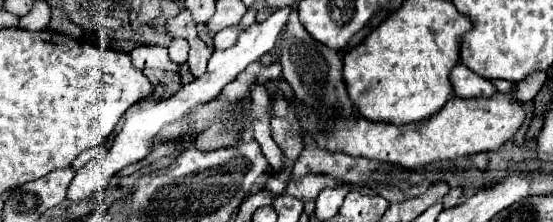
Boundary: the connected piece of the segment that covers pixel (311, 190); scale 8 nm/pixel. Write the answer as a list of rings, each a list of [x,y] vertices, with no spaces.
[[[308,174],[300,182],[292,180],[286,192],[296,196],[296,198],[300,198],[302,202],[306,202],[306,200],[314,200],[318,196],[318,192],[322,188],[326,188],[326,186],[338,188],[340,184],[336,180],[332,180],[332,178],[328,178],[328,176],[322,176],[322,174]]]

